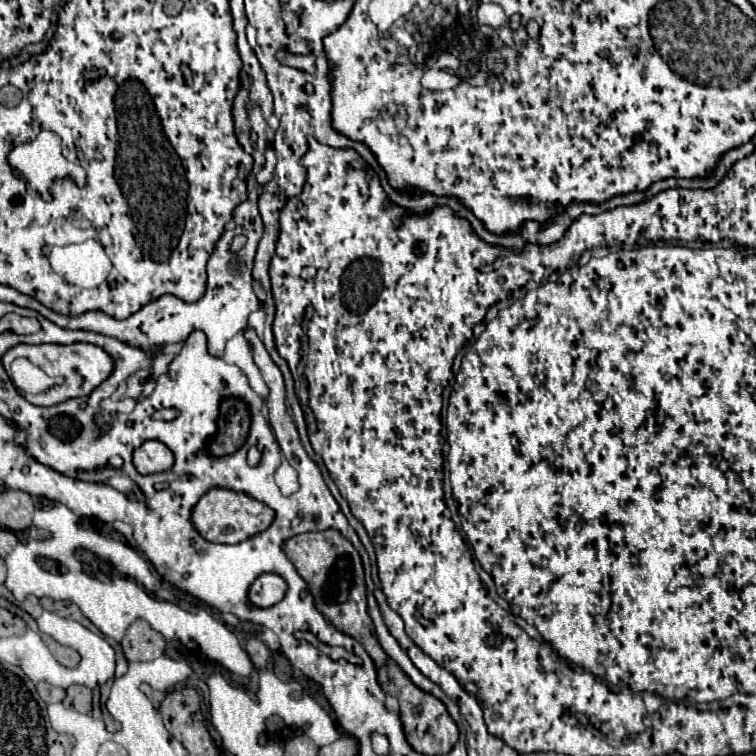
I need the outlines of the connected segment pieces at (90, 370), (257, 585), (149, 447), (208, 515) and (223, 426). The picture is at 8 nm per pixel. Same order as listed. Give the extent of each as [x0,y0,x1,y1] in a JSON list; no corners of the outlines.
[[4,343,114,407],[248,573,288,607],[134,441,174,475],[192,487,276,543],[206,399,250,457]]

